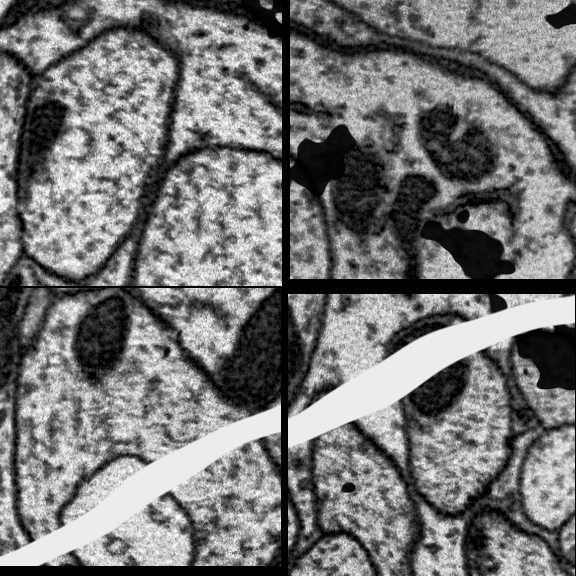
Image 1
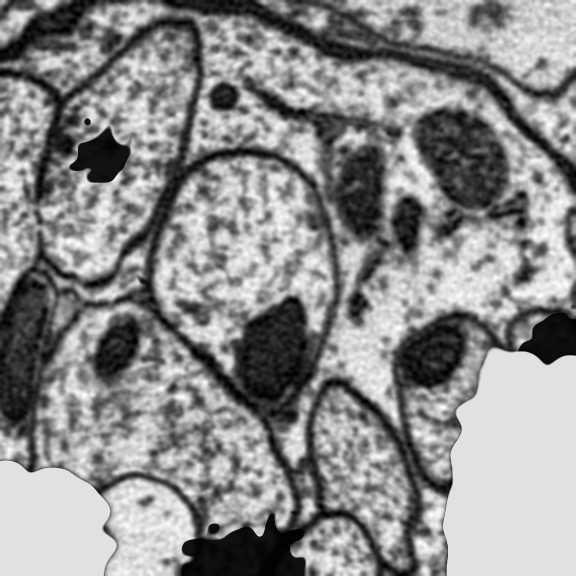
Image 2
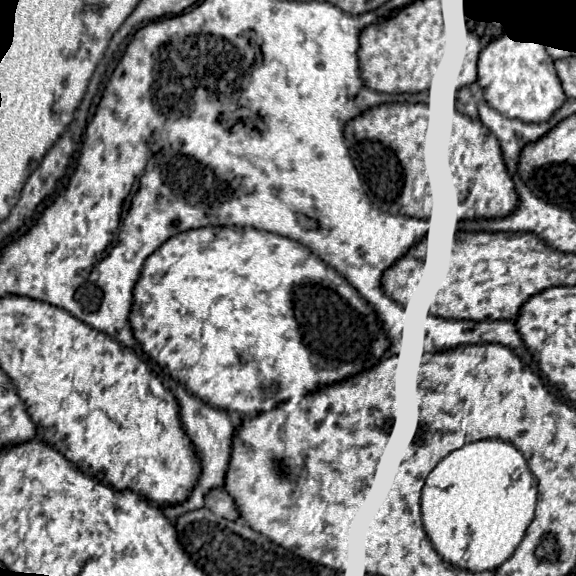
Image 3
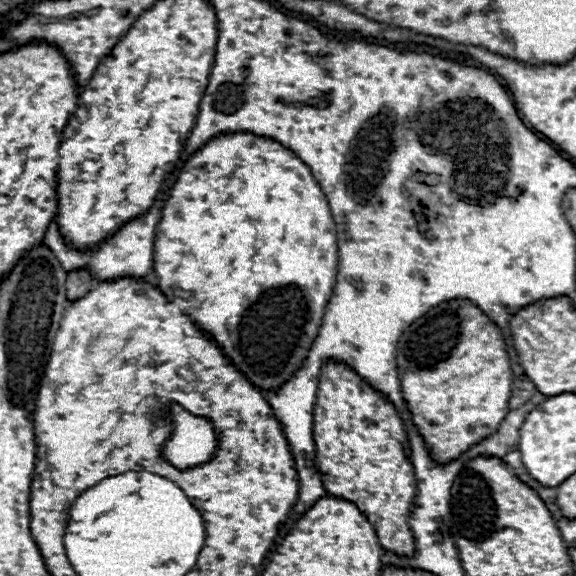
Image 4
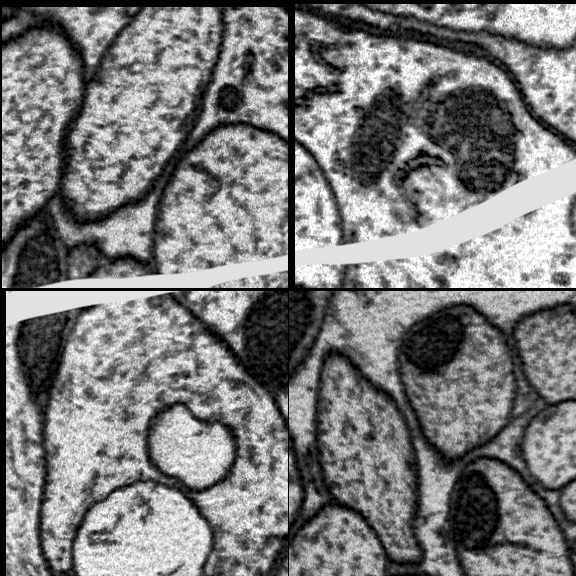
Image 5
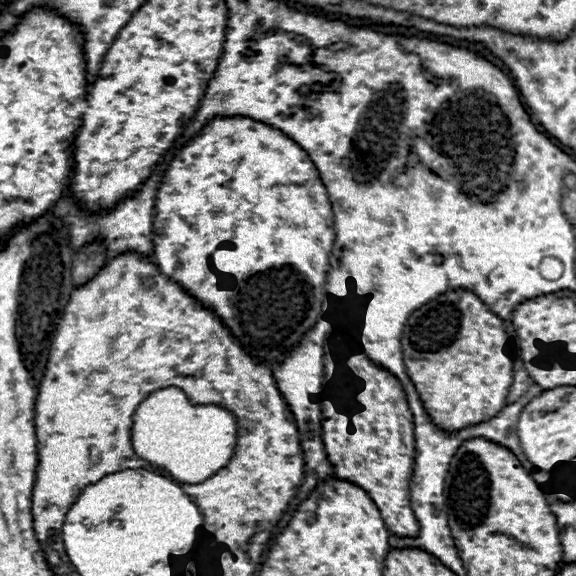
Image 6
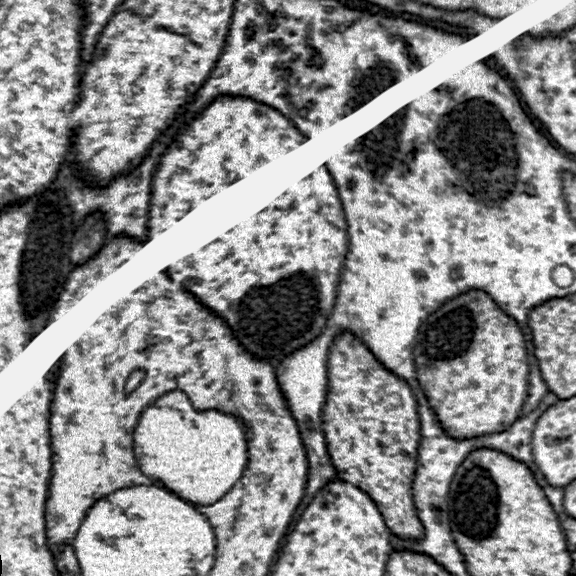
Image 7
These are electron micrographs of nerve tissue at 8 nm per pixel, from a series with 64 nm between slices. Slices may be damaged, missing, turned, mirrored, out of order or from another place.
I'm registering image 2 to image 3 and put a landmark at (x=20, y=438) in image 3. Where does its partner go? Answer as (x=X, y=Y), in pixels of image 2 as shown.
(x=65, y=79)

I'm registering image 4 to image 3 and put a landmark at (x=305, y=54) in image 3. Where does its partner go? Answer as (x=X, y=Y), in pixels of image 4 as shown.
(x=522, y=256)

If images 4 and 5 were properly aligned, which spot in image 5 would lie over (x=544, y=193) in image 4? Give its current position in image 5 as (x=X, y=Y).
(x=555, y=211)

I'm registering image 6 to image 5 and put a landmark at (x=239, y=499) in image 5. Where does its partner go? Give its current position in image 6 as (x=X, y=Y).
(x=230, y=486)

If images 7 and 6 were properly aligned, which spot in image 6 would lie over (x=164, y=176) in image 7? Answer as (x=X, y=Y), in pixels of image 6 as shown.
(x=167, y=183)

